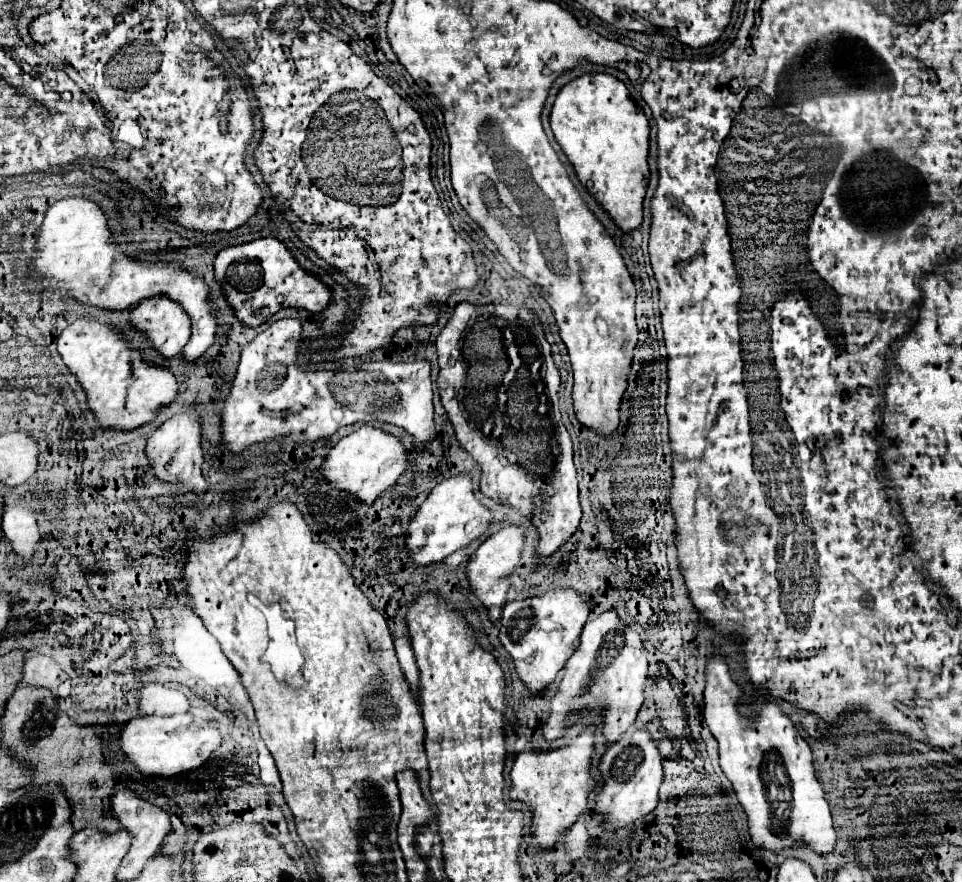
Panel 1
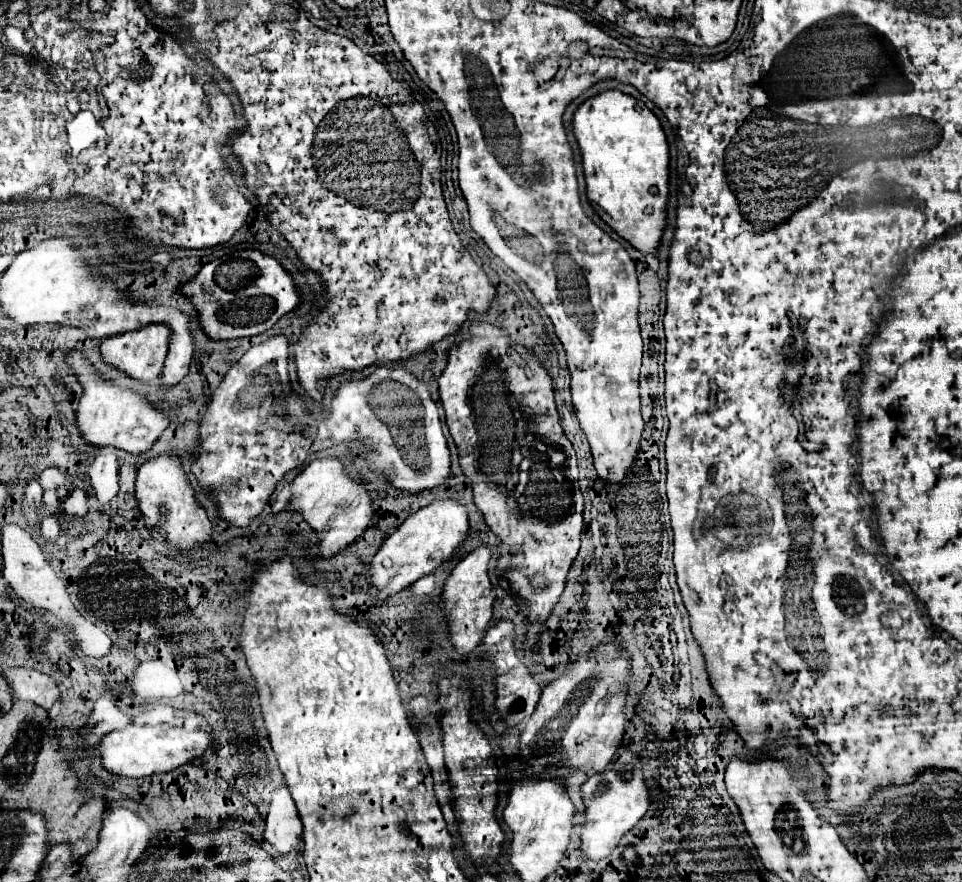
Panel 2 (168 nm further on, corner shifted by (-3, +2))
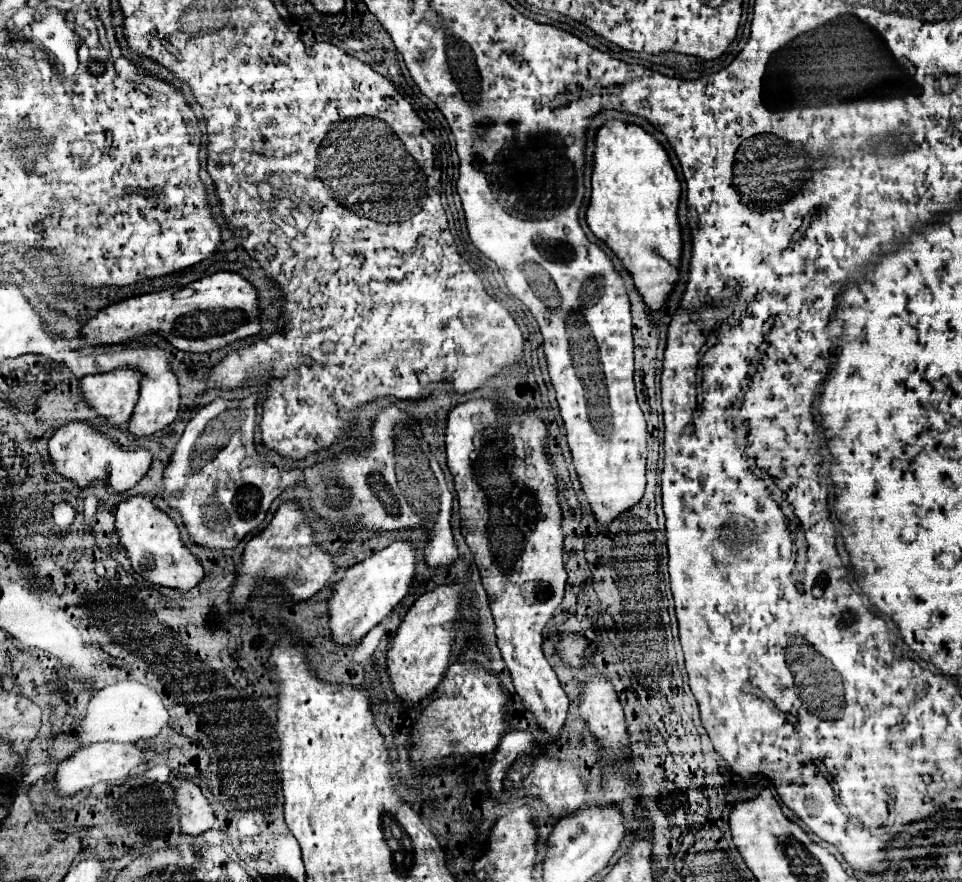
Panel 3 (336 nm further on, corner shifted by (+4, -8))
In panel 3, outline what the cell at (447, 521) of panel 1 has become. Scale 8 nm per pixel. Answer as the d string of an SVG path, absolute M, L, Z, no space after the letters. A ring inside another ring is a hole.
M394 542L388 548L372 554L370 558L344 570L342 578L334 582L328 598L330 632L338 646L360 642L376 624L380 624L394 606L406 596L412 584L416 566L416 550L410 542Z

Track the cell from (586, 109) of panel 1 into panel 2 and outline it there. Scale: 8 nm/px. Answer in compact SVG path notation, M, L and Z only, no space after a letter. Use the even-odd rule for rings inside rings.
M603 90L573 112L573 136L583 156L583 174L587 198L593 210L631 246L641 252L653 252L665 226L665 206L669 194L669 146L659 118L649 108L635 108L637 100L621 90Z

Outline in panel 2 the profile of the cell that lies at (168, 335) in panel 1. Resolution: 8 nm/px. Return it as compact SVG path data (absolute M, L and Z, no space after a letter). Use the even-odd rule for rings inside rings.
M147 324L143 328L123 332L119 336L105 338L103 344L101 344L101 354L103 354L105 362L117 366L119 370L127 372L129 376L139 378L143 382L151 382L163 370L163 362L167 358L169 342L171 342L171 328L169 326L165 326L165 324Z

